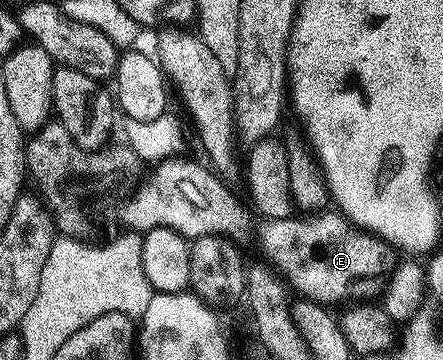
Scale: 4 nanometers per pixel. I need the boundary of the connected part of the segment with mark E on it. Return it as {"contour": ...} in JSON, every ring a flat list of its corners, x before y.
{"contour":[[329,211,306,215,304,217,306,220,297,220,298,218,287,220,262,219,259,236,261,248,267,256,265,258,271,261,277,275,298,297,313,300,322,306,334,306,333,304,341,303,344,305,352,300,361,302,369,298,365,296,373,296,376,292,378,295,383,288,383,277,394,267,394,249,384,240,378,238,376,234,366,232,364,228,351,223,346,216,341,215,340,211]]}

